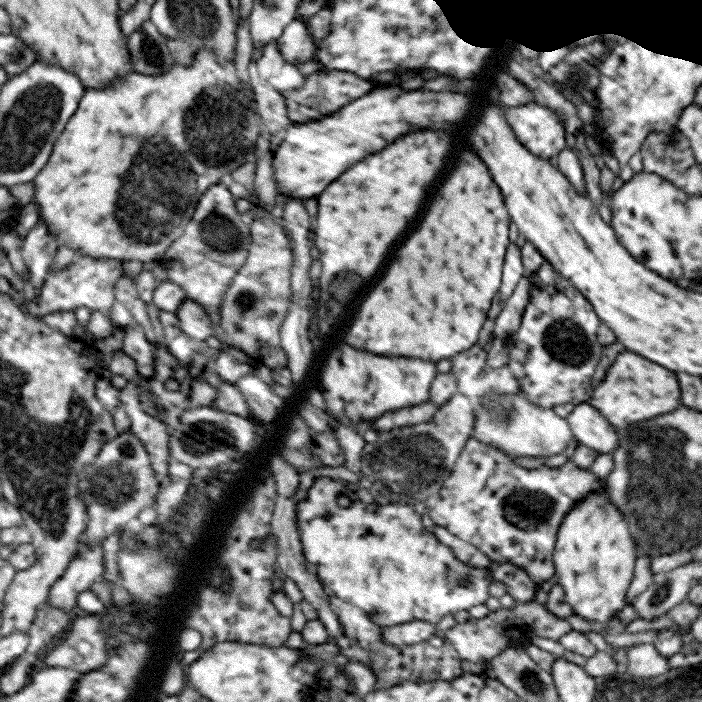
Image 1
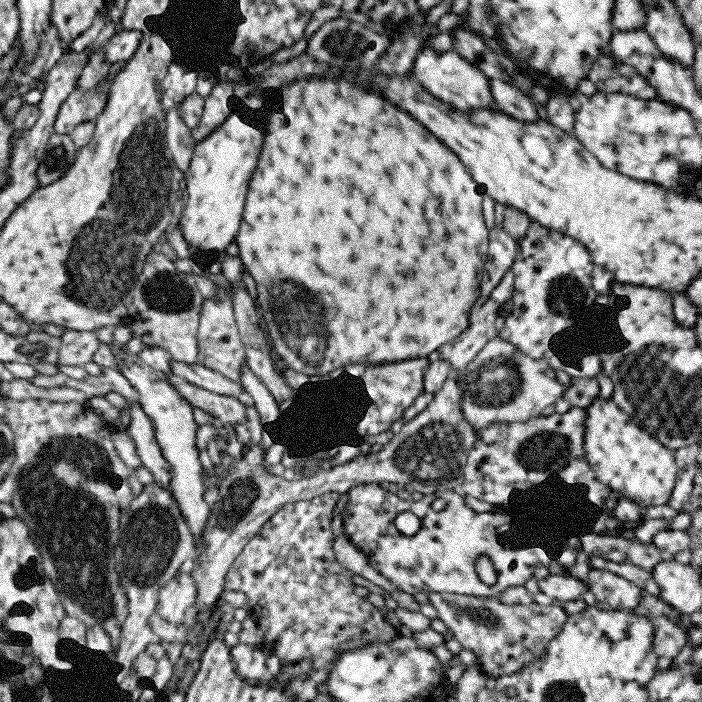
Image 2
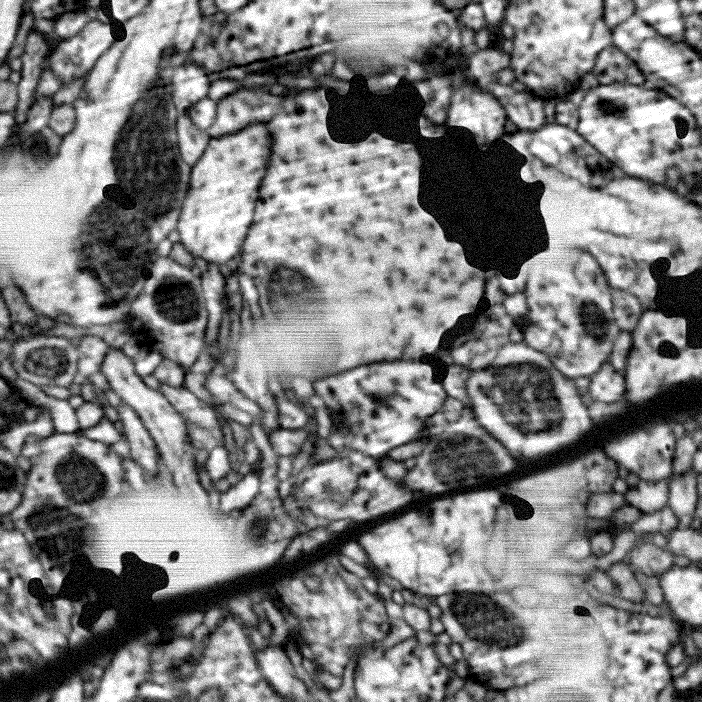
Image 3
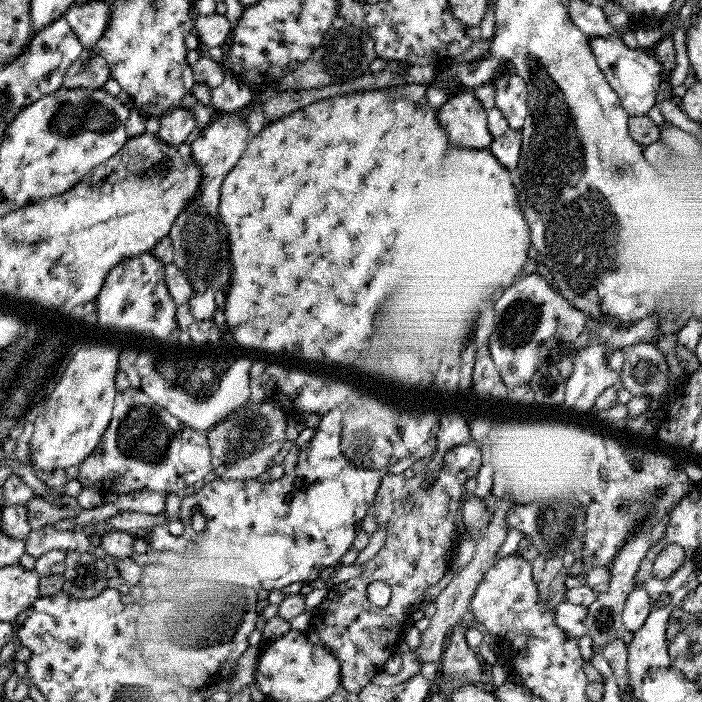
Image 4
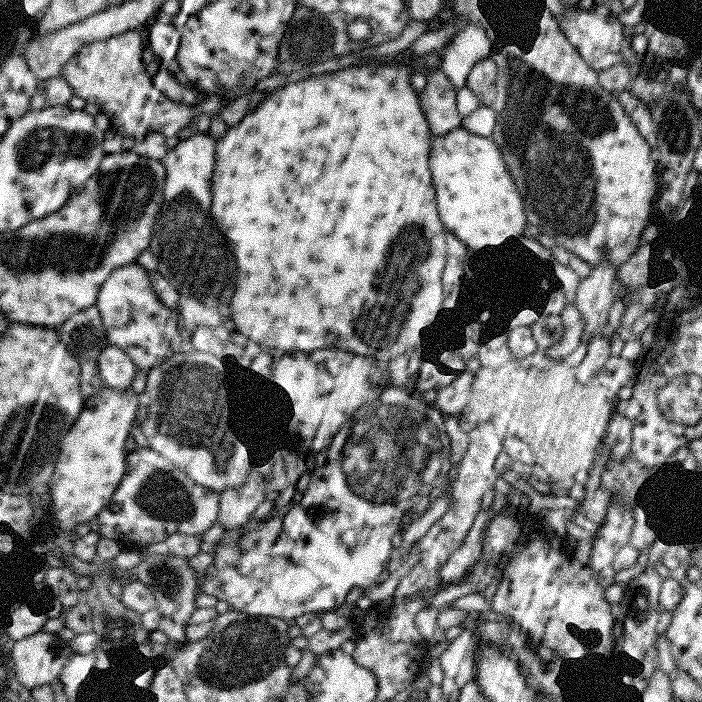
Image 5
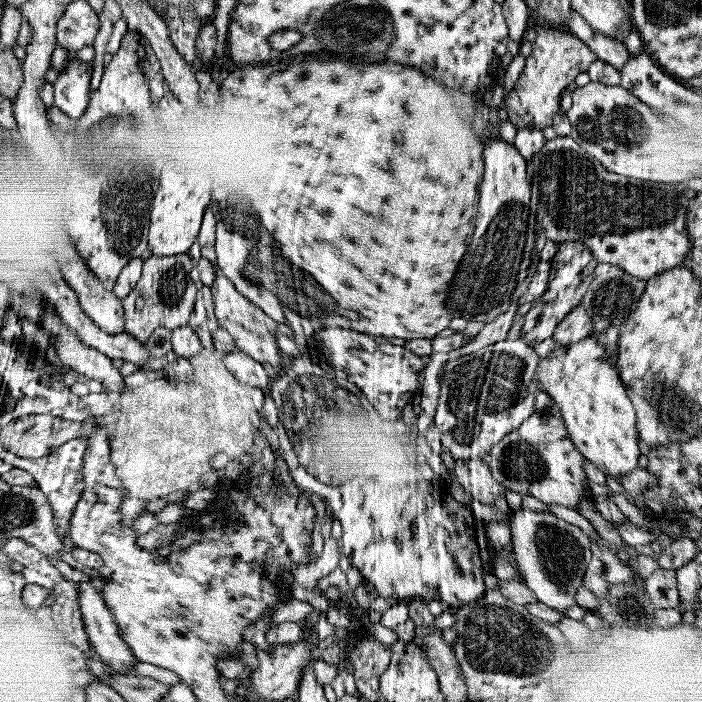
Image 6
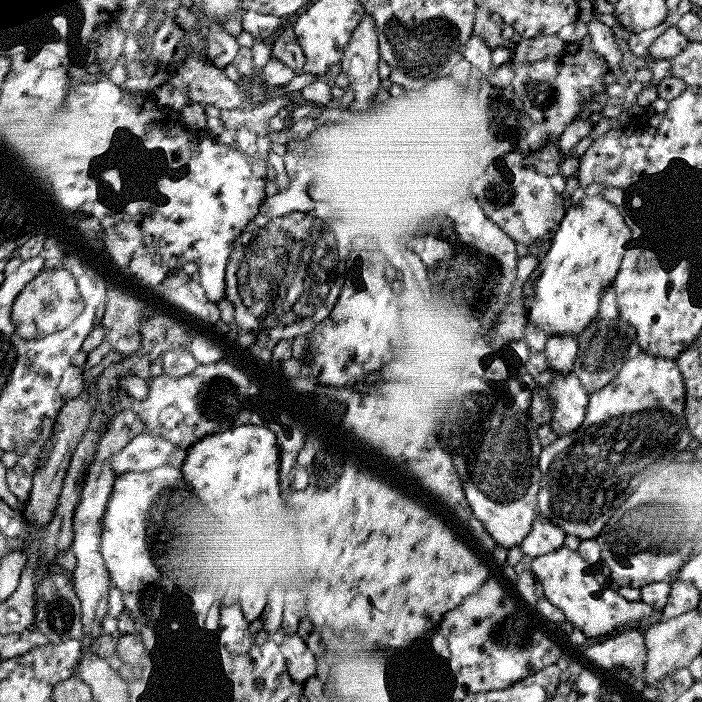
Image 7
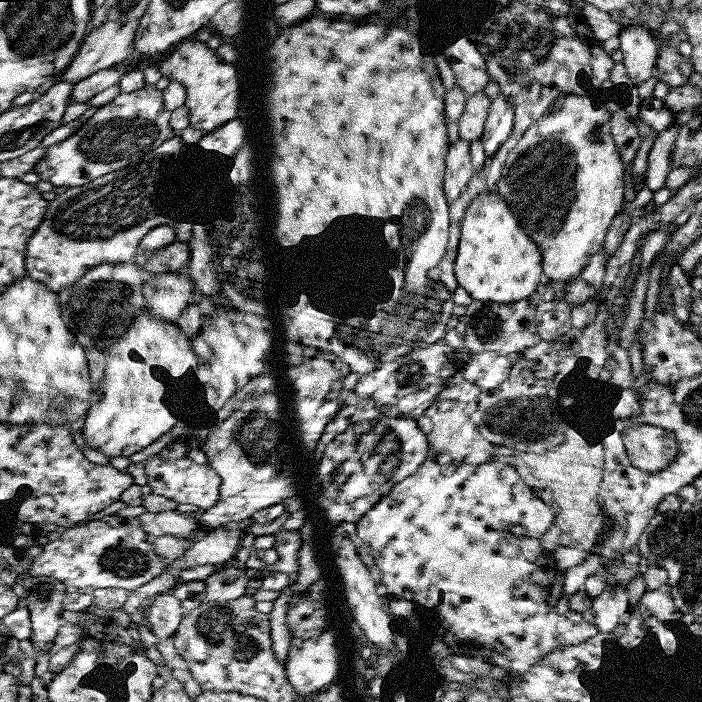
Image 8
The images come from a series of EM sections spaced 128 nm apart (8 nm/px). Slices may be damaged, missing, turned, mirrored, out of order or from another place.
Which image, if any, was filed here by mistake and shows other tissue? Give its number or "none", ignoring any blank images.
none

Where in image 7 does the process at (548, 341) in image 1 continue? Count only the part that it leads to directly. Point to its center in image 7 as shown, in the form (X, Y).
(570, 402)

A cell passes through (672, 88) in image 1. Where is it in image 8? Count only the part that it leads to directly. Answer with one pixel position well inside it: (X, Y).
(211, 92)

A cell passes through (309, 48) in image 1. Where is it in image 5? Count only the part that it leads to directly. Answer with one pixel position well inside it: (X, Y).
(481, 81)

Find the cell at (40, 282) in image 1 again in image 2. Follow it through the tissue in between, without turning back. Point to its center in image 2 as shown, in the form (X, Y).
(10, 322)

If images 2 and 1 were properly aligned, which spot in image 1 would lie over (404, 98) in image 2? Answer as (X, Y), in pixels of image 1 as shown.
(483, 135)

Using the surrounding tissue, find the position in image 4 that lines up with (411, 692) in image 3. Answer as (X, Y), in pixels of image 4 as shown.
(289, 688)

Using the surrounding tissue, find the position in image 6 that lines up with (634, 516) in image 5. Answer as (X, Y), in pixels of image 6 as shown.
(75, 522)

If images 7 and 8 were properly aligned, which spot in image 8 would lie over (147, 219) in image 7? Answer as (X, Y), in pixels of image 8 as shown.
(485, 531)

